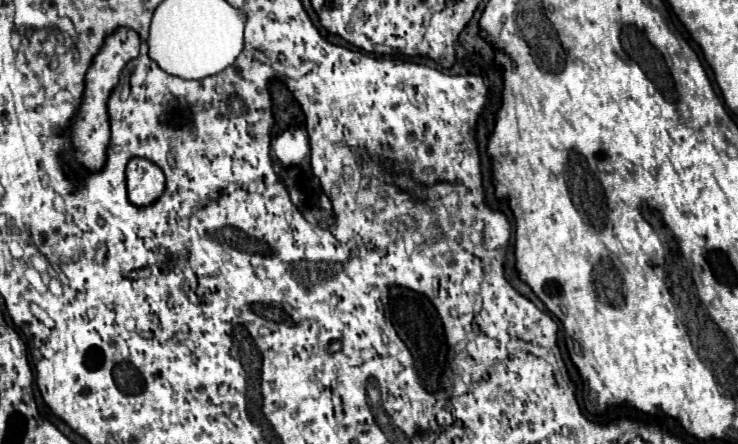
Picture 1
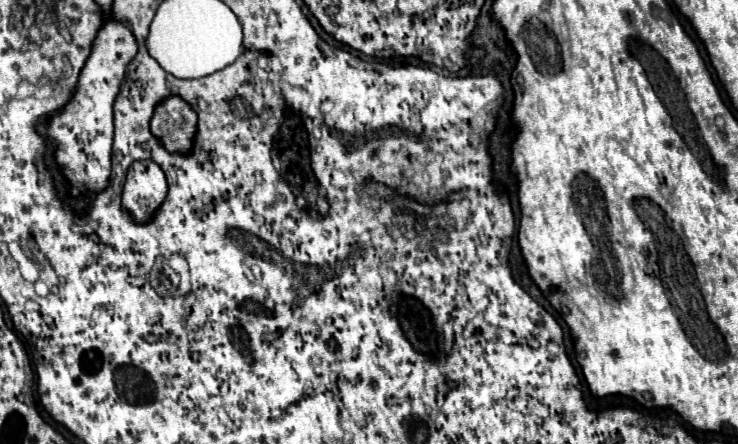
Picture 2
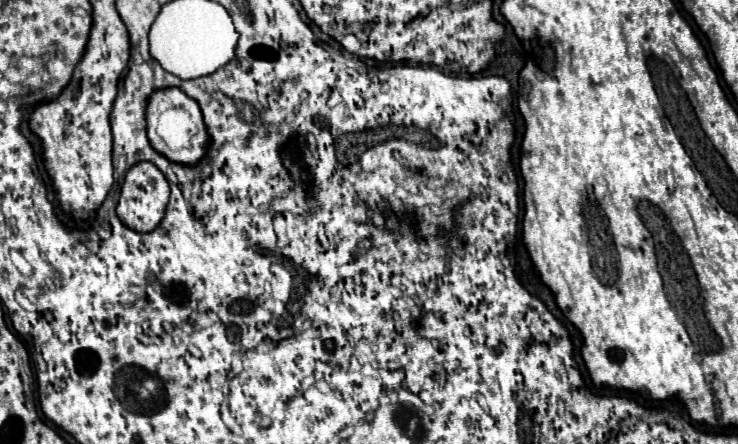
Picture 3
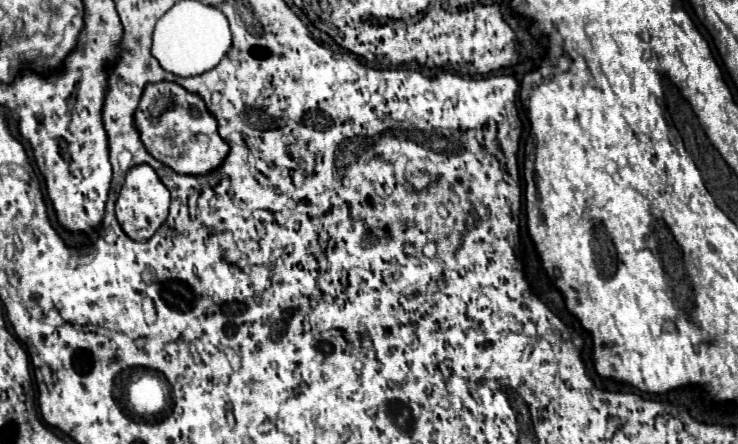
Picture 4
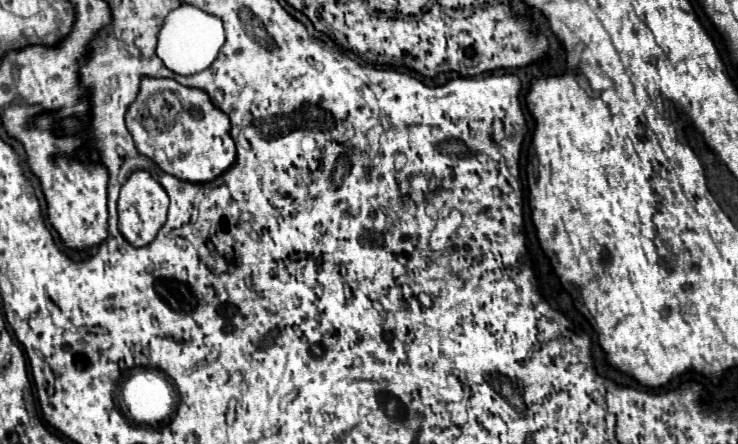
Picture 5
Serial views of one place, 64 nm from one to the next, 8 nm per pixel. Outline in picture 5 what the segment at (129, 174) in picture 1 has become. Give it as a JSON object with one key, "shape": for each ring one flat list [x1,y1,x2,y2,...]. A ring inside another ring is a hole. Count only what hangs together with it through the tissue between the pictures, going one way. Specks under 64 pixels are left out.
{"shape":[[146,170,132,172,126,184,122,186,118,198,118,222,122,236,132,246,146,246,154,240,156,232,166,222,166,214,168,214,168,194,164,192,164,188,160,188,160,184]]}

